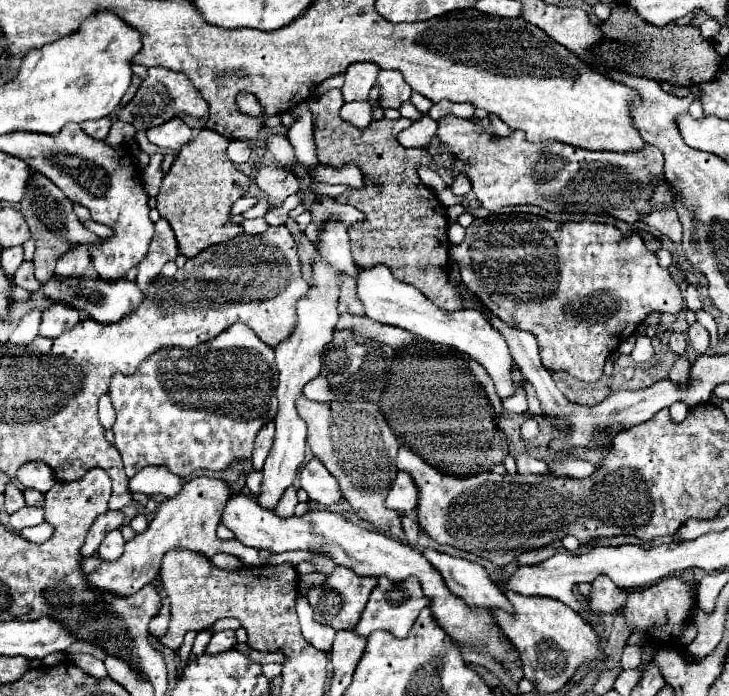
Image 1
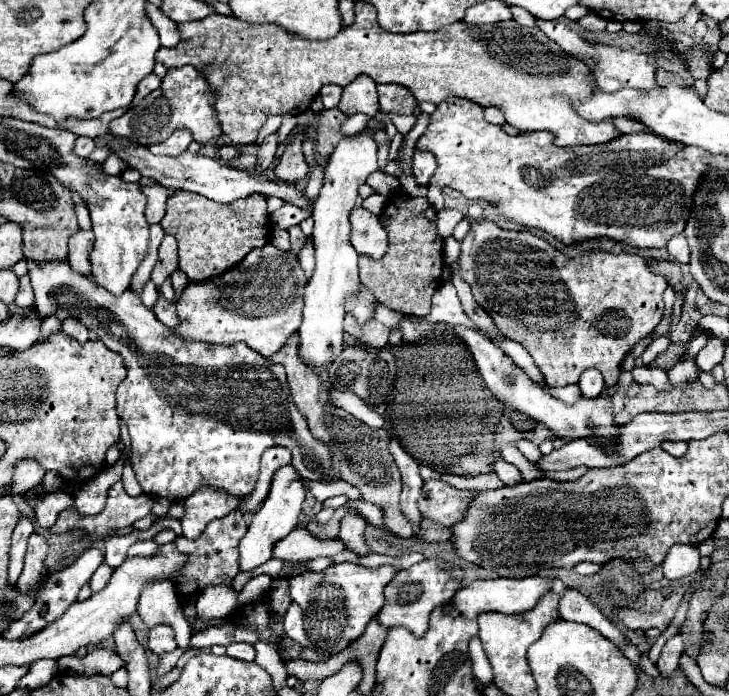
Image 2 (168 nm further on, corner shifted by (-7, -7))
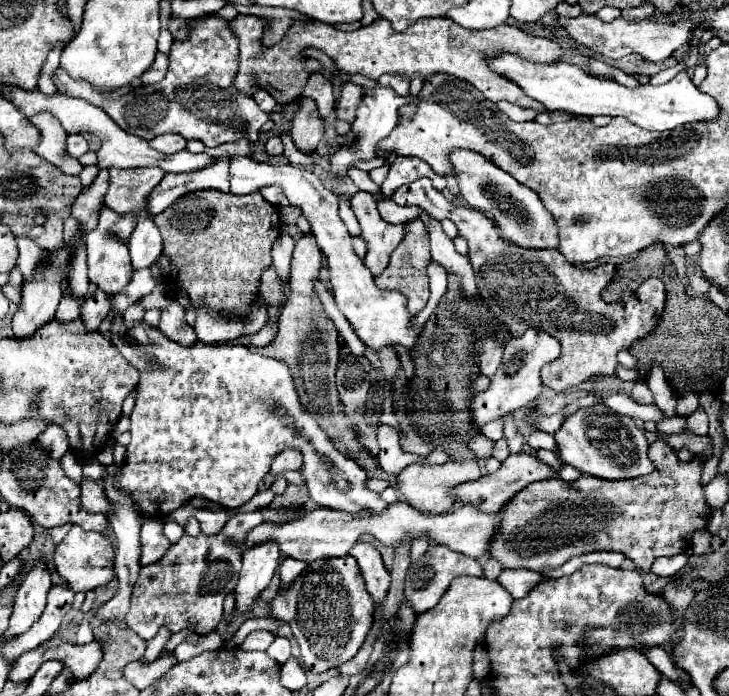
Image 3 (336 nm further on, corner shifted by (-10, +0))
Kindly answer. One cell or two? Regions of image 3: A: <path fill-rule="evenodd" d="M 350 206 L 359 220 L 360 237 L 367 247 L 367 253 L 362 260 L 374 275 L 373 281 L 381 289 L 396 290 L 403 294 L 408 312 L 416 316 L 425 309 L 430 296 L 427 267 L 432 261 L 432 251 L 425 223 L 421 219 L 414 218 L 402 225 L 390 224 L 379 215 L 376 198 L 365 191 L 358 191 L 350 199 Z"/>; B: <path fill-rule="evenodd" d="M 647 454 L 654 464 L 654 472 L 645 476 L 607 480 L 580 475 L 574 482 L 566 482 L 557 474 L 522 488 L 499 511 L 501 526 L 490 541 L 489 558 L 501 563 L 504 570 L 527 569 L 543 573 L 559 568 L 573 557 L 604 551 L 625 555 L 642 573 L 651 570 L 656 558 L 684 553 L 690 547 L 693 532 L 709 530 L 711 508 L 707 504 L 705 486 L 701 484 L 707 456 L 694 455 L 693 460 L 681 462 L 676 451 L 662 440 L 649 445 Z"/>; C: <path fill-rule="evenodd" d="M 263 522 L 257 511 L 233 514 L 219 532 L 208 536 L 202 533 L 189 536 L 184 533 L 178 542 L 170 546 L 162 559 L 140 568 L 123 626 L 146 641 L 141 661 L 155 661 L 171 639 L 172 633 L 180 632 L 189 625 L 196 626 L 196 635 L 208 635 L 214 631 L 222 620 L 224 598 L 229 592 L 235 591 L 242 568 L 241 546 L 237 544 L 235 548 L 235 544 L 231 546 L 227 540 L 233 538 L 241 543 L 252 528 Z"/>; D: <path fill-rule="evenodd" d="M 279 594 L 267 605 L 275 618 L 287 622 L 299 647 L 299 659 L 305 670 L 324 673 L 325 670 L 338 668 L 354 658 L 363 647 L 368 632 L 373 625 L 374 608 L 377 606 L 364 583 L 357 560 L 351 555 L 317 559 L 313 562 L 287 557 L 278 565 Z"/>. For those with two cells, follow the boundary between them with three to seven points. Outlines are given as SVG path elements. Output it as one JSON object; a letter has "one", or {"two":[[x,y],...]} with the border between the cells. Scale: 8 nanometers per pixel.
{"A":{"two":[[402,225],[405,230],[403,237],[390,254],[384,269],[374,276]]},"B":"one","C":{"two":[[172,632],[165,626],[162,626],[146,641]]},"D":{"two":[[309,562],[292,583],[286,589],[280,591]]}}

